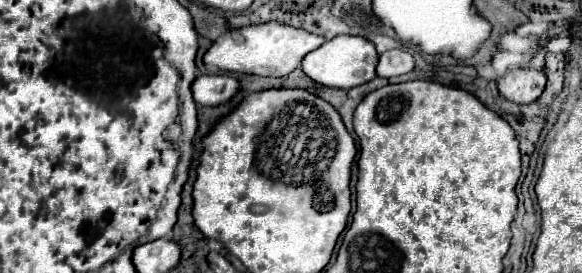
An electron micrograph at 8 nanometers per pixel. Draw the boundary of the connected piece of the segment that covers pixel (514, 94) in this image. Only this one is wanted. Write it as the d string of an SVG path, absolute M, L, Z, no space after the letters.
M514 68L498 80L498 90L502 92L502 96L516 104L530 104L538 100L544 86L546 86L544 70L532 68Z

